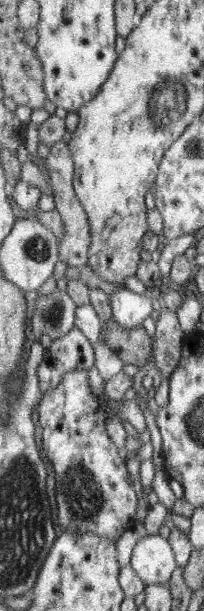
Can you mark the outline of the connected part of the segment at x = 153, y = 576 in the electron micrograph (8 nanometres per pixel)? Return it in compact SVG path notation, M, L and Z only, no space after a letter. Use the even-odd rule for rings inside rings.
M160 534L141 538L133 548L129 565L143 585L167 586L178 568L171 542Z

